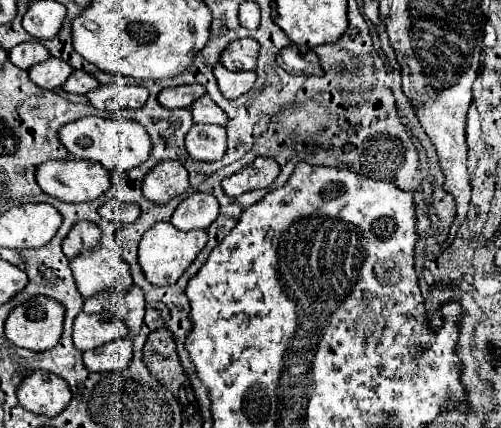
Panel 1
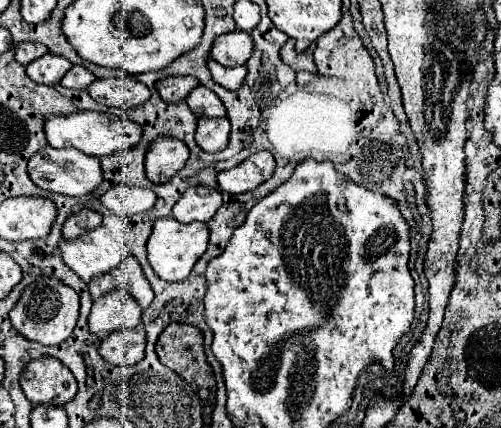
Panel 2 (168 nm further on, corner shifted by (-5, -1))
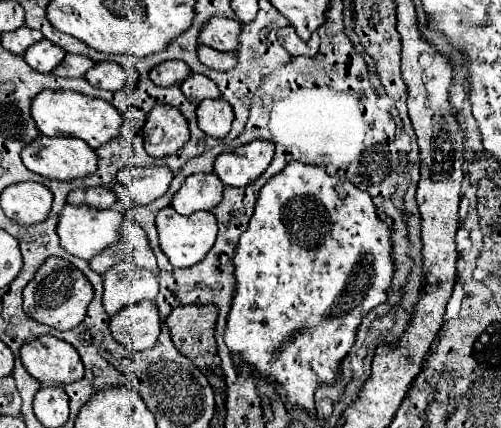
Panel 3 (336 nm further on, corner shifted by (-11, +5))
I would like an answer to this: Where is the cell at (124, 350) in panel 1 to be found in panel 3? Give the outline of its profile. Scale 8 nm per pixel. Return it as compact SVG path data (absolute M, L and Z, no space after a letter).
M151 300L135 302L125 306L111 318L111 334L119 340L127 350L147 350L159 338L161 332L161 316Z

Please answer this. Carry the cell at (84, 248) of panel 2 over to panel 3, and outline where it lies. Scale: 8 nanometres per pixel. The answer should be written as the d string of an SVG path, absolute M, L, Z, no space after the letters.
M65 204L61 216L59 216L59 224L57 224L57 234L61 238L61 246L69 252L75 254L79 258L93 258L95 254L99 254L99 250L105 250L107 246L111 246L113 242L117 242L119 238L119 230L123 224L123 214L117 210L109 210L109 208L91 208L87 204Z

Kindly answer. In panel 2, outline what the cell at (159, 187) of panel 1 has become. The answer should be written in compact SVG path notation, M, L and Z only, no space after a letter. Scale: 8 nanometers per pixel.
M161 138L155 140L145 156L145 172L153 184L169 182L179 170L185 168L189 160L189 150L181 140Z

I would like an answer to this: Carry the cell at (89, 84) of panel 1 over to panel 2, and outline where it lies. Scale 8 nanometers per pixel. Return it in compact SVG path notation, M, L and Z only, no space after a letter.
M73 66L73 68L61 78L61 86L73 88L73 90L85 90L93 80L95 80L95 76L93 76L87 68L83 68L83 66Z

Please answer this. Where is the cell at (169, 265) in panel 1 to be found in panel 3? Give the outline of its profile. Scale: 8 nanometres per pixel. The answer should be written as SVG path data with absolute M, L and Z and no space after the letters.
M171 206L163 208L157 214L157 230L159 230L159 242L163 252L167 254L169 262L175 268L189 268L195 266L197 262L203 260L203 256L213 248L215 236L217 236L217 220L211 212L195 212L191 216L181 216L177 214Z

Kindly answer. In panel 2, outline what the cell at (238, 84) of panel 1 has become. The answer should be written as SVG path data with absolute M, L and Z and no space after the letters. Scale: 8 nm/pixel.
M209 60L209 70L211 70L211 76L217 84L221 84L223 88L227 90L239 90L245 82L245 74L247 74L247 68L245 66L235 66L235 68L227 68L227 66L221 66L219 62L215 60Z

